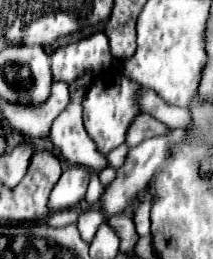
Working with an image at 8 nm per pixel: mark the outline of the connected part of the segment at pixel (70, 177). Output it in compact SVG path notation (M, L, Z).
M83 167L67 169L49 195L49 211L55 213L61 209L75 207L85 197L87 185L89 185L87 169L83 169Z

